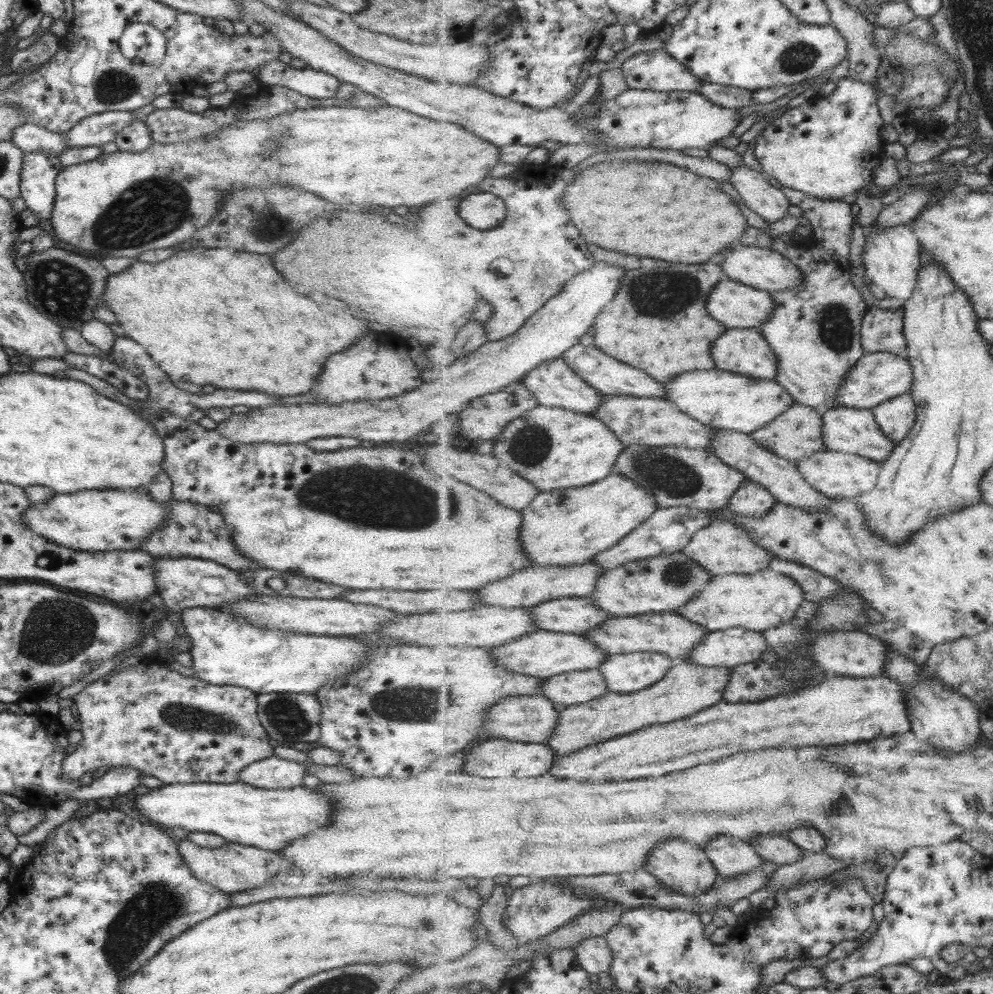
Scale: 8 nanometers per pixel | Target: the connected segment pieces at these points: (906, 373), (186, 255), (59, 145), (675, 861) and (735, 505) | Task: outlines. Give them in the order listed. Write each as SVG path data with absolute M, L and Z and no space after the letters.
M873 352L866 354L851 368L838 388L836 402L841 407L872 409L896 396L910 392L914 381L913 367L905 355L892 352Z
M199 246L189 250L172 252L167 260L161 261L161 264L144 263L139 260L134 263L130 262L121 272L108 275L100 302L115 315L116 323L121 330L124 330L124 336L141 344L143 350L151 356L151 360L171 380L187 380L195 386L211 384L221 390L255 390L255 392L265 392L269 396L297 396L297 394L308 392L313 380L317 378L317 372L321 372L321 364L325 364L325 358L329 354L341 352L341 348L347 348L349 344L353 344L353 340L357 340L357 336L361 336L361 332L363 332L361 320L329 314L327 308L317 306L311 300L293 294L291 286L269 264L269 256L259 256L259 254L249 254L249 252L233 252L231 248L225 250L225 248Z
M27 122L13 128L10 141L24 154L47 152L61 156L61 152L67 150L62 133L49 132L46 128Z
M673 837L665 844L659 844L645 864L645 870L655 875L663 885L671 887L676 893L683 893L692 897L706 893L716 882L718 870L706 852L699 845L687 842L683 837Z
M748 479L729 501L728 508L745 518L763 518L779 504L773 493L762 484Z

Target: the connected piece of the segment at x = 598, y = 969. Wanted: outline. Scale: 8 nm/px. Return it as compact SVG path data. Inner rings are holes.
M605 936L588 938L574 948L581 966L591 974L608 972L613 962L612 948Z

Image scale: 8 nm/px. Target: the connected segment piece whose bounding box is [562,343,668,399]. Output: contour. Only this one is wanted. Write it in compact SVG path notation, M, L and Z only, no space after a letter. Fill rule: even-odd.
M576 344L569 347L562 357L567 364L581 377L587 384L597 388L605 395L629 395L636 397L657 397L666 398L665 382L655 380L649 373L635 368L633 365L625 364L624 361L617 360L617 357L609 356L594 344Z

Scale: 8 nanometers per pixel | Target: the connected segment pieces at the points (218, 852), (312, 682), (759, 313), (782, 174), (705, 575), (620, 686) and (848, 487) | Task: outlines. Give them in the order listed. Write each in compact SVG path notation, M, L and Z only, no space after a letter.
M182 839L176 840L176 844L183 862L191 869L197 880L229 895L263 886L285 868L285 864L275 852L243 846L231 841L223 843L219 848L201 848Z
M184 608L181 624L190 639L192 676L215 686L237 686L258 694L315 694L322 684L351 672L371 647L343 636L269 631L215 608Z
M723 278L709 296L708 311L728 328L759 328L775 310L773 293Z
M850 77L840 79L828 97L817 94L798 107L786 110L774 119L757 137L754 155L766 175L775 178L782 186L794 188L822 199L848 199L862 188L872 184L873 171L887 158L887 144L881 138L883 118L877 106L880 93L873 83L860 82Z
M684 551L665 554L652 559L640 559L633 563L619 566L598 578L592 599L613 617L645 615L650 612L673 612L681 608L694 596L700 595L713 575L705 571L697 561L689 559Z
M632 652L609 655L599 669L608 681L609 691L632 693L659 683L675 663L660 652Z
M835 450L816 452L809 458L801 459L797 465L805 480L809 481L813 488L822 492L823 495L831 497L831 499L843 497L858 500L864 492L872 491L880 479L880 461L849 452L837 452Z

